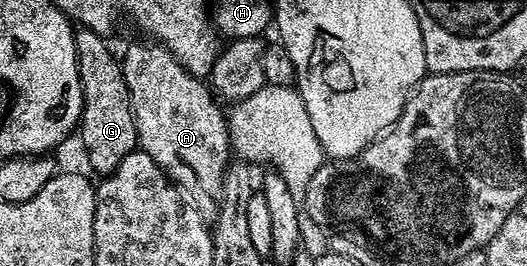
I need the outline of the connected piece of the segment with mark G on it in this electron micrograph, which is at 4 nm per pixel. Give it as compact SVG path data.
M76 30L78 72L84 97L84 111L80 114L78 135L80 134L81 140L84 141L84 154L88 157L89 164L100 176L112 174L121 160L138 146L132 105L122 73L122 62L117 55L116 58L112 55L111 48L104 41L105 35L93 30Z

